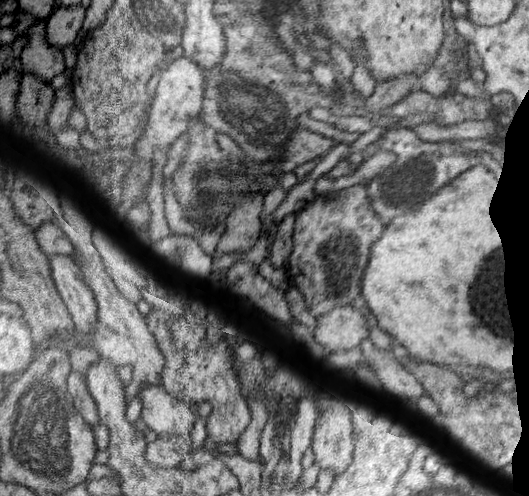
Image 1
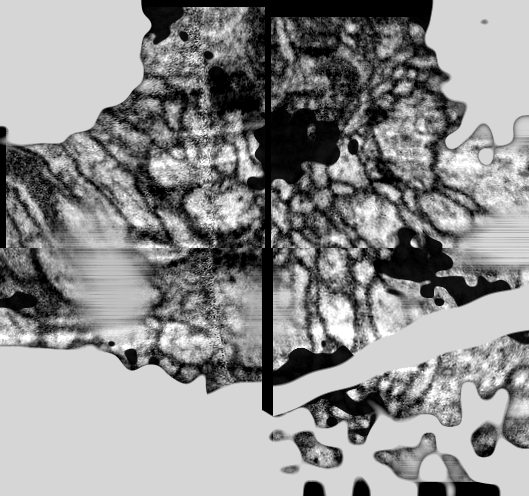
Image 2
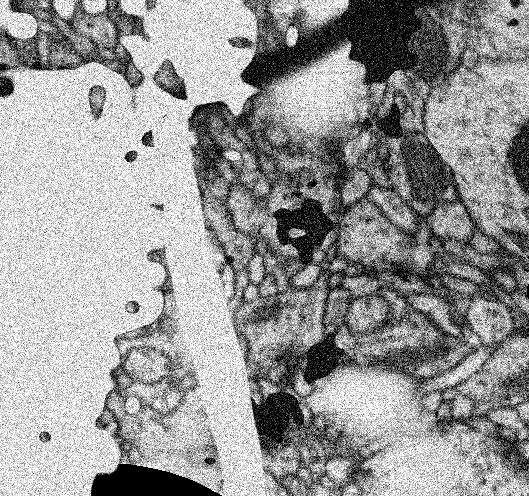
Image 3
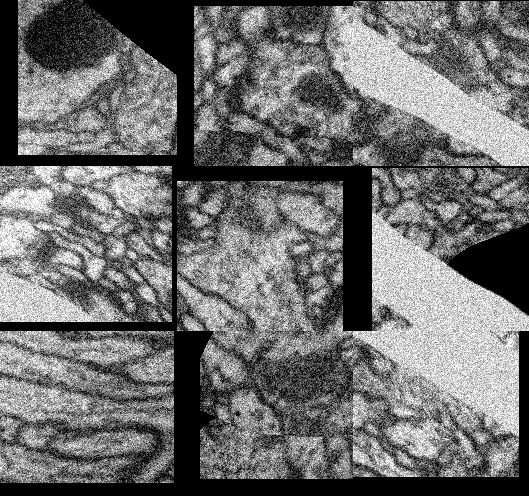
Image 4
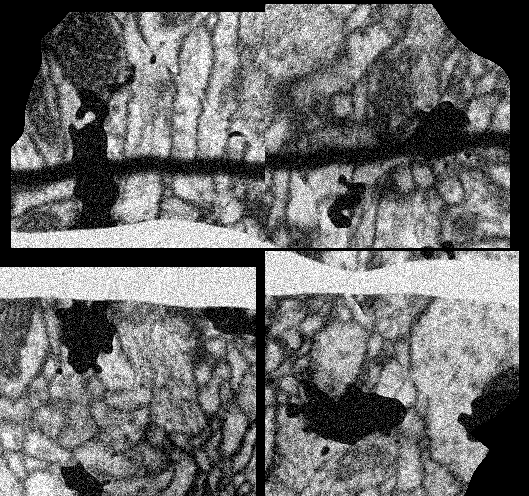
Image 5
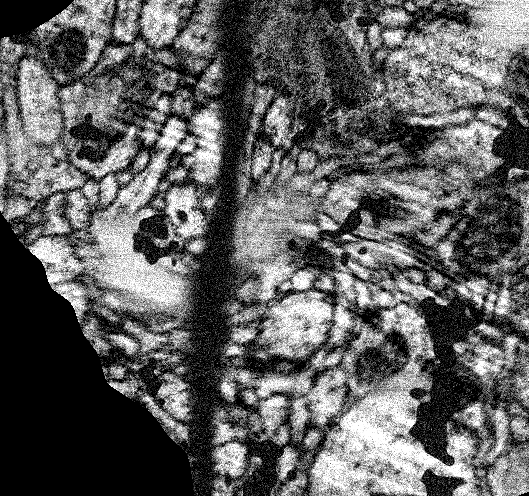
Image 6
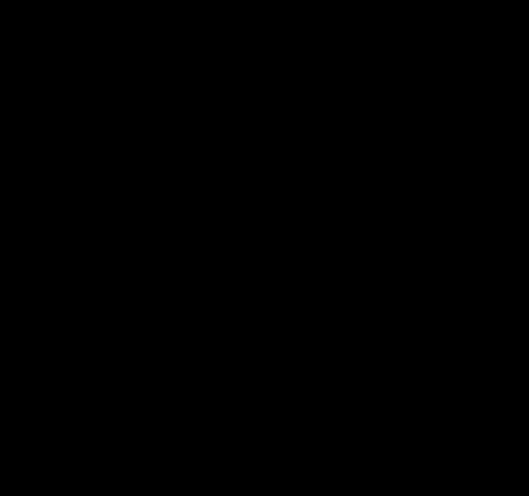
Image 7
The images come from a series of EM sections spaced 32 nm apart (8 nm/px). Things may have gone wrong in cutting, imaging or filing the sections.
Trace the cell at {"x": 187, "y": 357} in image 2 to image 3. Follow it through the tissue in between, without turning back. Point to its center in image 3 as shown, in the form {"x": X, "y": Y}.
{"x": 147, "y": 366}

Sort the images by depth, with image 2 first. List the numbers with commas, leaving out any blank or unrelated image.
2, 5, 4, 1, 6, 3

